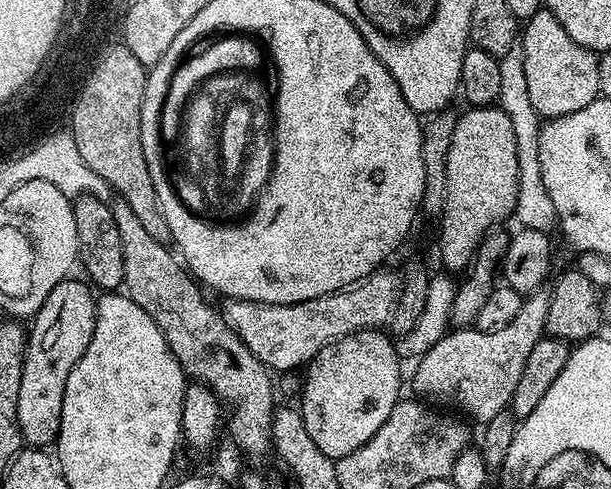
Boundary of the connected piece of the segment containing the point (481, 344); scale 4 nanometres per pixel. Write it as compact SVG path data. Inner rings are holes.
M539 290L523 299L516 318L500 330L482 332L471 326L447 332L436 346L432 346L432 350L428 350L428 354L417 357L412 381L419 393L415 393L434 406L459 404L471 416L471 421L485 422L507 411L529 352L546 335L549 305L550 292Z

